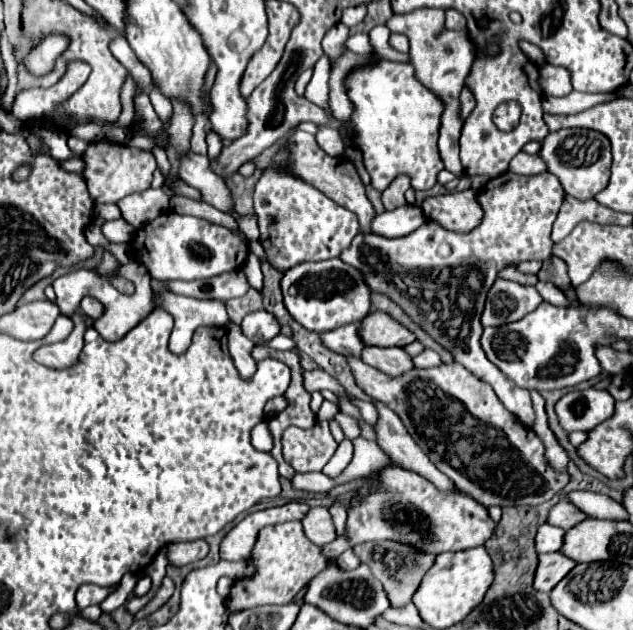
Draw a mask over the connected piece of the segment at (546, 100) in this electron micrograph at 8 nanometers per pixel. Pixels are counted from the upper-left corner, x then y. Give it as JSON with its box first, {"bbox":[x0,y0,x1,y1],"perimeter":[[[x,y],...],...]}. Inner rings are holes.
{"bbox":[543,92,617,114],"perimeter":[[[571,92],[563,98],[543,96],[543,108],[549,114],[575,114],[579,110],[587,110],[597,102],[605,102],[609,98],[617,98],[615,94],[585,94],[585,92]]]}

